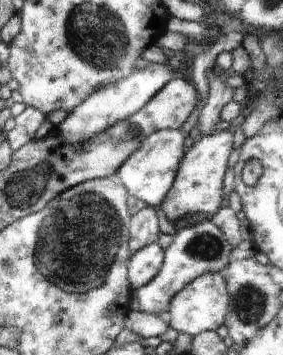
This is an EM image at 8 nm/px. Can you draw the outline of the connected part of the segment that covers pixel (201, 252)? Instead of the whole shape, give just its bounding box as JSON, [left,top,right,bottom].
[135,220,232,323]

